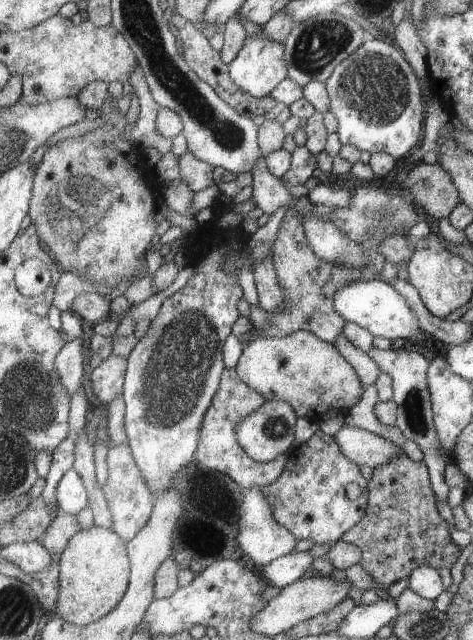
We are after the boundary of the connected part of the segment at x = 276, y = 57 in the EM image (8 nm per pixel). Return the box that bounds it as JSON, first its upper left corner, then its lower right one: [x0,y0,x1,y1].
[229,33,289,98]

